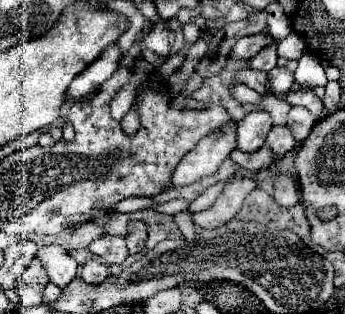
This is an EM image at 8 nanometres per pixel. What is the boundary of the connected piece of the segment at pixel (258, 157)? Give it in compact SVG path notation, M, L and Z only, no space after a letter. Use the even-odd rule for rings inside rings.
M264 145L260 151L250 153L250 169L272 169L272 167L276 167L276 163L270 147Z

